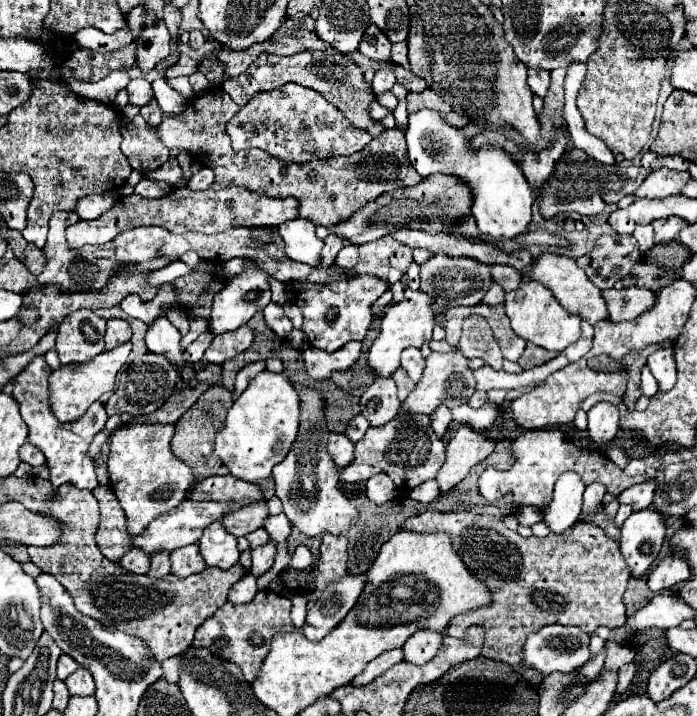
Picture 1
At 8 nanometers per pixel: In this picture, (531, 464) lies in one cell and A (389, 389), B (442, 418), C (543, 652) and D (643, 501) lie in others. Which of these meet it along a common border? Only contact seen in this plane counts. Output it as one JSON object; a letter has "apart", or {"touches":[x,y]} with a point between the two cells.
{"A":"apart","B":"apart","C":"apart","D":{"touches":[632,486]}}

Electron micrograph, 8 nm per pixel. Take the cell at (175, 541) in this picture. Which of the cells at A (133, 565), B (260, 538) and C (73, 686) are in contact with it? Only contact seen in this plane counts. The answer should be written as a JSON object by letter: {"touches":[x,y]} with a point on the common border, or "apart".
{"A":{"touches":[142,549]},"B":"apart","C":"apart"}

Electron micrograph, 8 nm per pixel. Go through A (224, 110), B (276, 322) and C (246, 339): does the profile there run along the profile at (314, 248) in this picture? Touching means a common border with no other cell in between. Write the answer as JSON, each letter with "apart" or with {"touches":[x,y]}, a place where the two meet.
{"A":{"touches":[309,220]},"B":"apart","C":"apart"}

